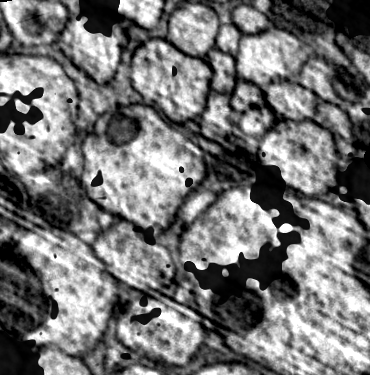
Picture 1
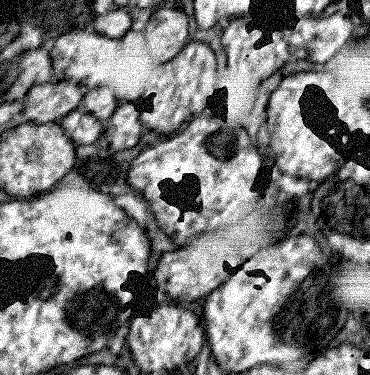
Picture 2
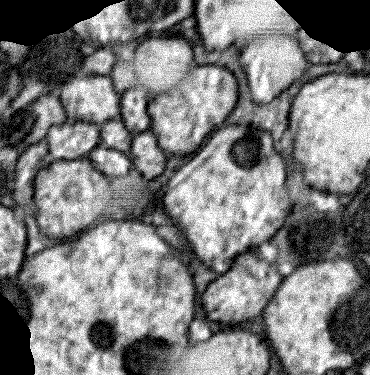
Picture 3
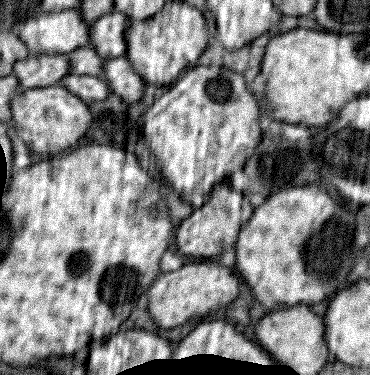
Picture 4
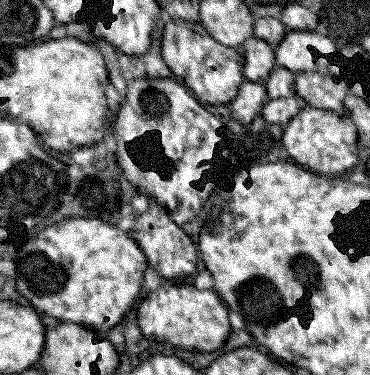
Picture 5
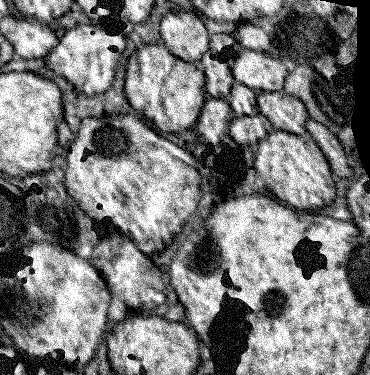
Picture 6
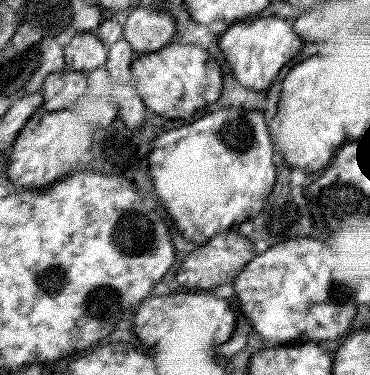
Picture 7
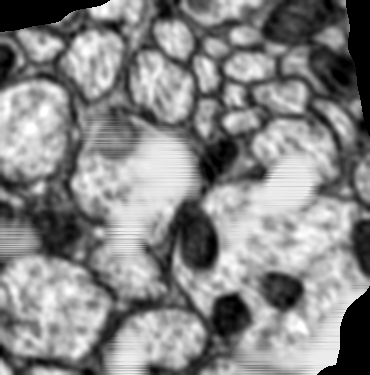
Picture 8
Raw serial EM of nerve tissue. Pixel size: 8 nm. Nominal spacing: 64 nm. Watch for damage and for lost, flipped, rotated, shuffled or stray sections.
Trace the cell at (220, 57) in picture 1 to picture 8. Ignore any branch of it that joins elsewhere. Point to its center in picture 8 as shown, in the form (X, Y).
(207, 70)

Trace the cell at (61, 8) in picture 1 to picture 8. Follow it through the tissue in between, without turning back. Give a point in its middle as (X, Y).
(41, 46)

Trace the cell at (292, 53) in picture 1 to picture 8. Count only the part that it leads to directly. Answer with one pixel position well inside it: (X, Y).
(247, 67)

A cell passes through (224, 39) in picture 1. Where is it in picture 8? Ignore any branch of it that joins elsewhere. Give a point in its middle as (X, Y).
(217, 48)

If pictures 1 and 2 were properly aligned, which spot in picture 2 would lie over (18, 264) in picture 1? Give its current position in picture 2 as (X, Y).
(318, 272)

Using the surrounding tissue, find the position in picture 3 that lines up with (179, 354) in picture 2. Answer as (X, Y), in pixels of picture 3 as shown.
(244, 374)

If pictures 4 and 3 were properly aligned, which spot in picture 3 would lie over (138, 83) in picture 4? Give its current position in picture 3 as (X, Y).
(159, 157)

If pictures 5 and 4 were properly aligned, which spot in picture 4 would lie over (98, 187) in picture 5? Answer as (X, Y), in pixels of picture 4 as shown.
(280, 160)

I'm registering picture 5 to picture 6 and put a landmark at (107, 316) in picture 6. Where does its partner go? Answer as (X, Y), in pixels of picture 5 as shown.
(142, 285)

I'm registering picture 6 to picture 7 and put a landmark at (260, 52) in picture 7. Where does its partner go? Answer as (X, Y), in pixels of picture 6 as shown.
(88, 59)

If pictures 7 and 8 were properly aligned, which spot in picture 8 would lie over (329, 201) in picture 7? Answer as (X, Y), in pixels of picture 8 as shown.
(0, 215)

